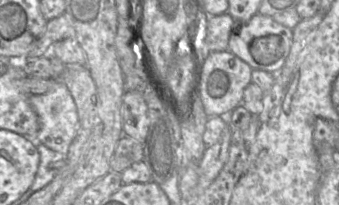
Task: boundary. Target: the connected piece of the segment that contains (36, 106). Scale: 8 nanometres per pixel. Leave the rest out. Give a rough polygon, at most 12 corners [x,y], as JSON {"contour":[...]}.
{"contour":[[65,83],[29,96],[39,118],[35,146],[66,155],[78,112]]}

